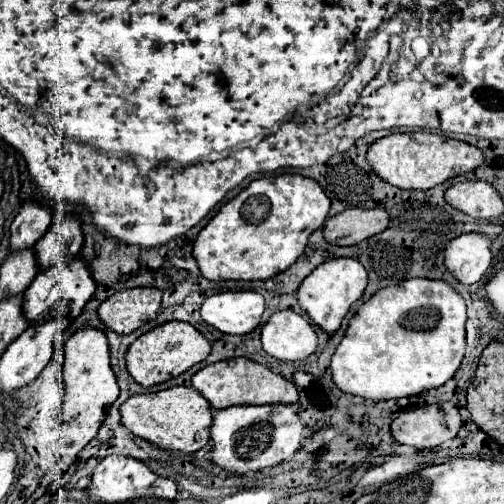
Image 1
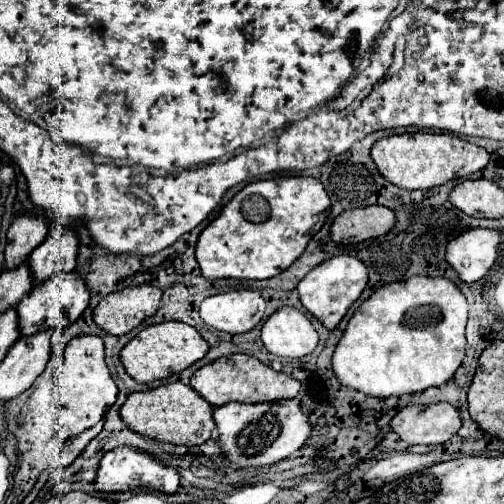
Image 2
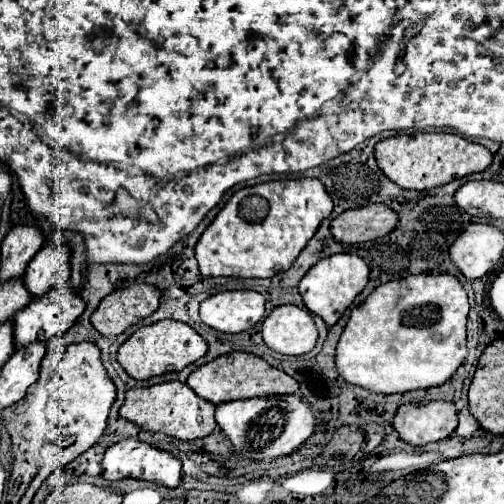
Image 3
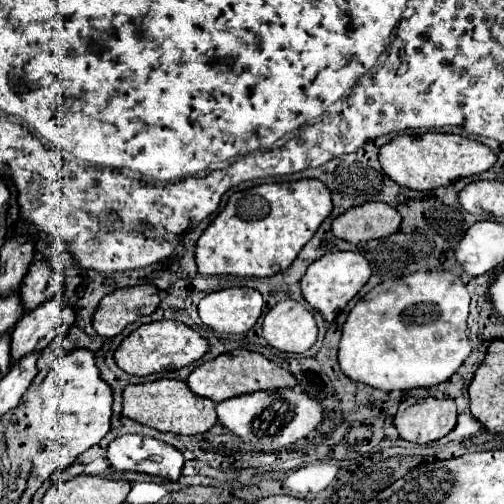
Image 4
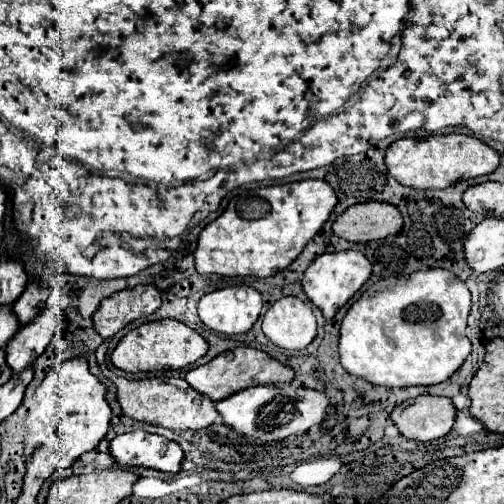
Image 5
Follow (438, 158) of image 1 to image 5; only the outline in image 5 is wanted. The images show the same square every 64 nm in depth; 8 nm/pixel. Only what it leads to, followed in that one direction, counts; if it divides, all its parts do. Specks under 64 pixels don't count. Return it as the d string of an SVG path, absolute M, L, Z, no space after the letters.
M444 134L430 136L426 140L414 142L412 138L402 138L390 144L386 150L388 174L394 176L400 184L410 188L450 188L460 180L478 178L494 172L500 164L500 154L474 136L464 134Z

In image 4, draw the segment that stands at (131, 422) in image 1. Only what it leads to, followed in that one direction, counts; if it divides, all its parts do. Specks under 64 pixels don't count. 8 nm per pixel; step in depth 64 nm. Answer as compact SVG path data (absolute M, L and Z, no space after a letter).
M162 378L146 384L128 384L122 392L122 414L140 424L156 428L160 432L174 434L202 434L216 422L214 402L202 396L196 396L184 380Z

